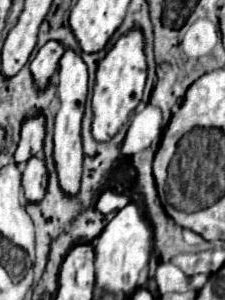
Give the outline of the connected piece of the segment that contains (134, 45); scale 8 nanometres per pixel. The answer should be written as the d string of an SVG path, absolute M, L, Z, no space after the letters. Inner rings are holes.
M131 29L123 37L117 39L117 43L109 49L105 59L97 67L93 99L91 99L91 107L93 107L91 135L93 135L93 139L107 143L121 131L121 127L127 123L131 111L141 101L145 77L147 77L147 63L145 63L145 53L143 53L143 35L141 35L141 31Z

